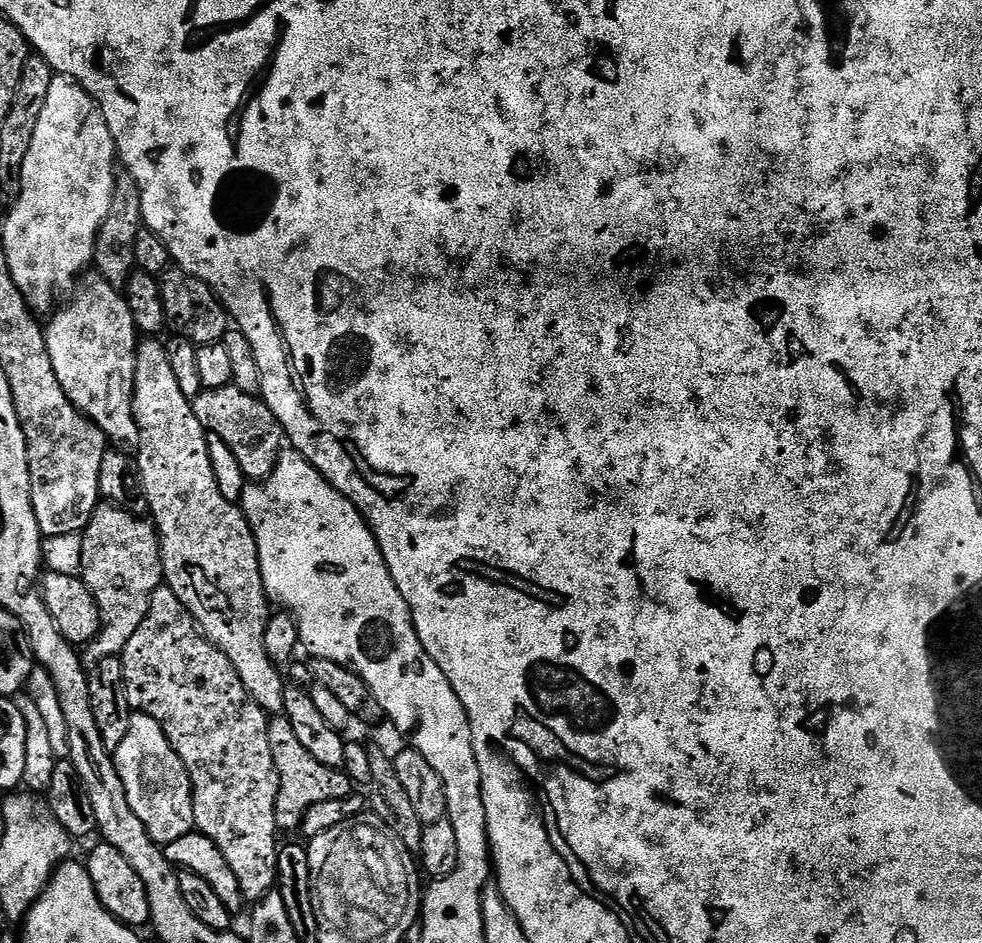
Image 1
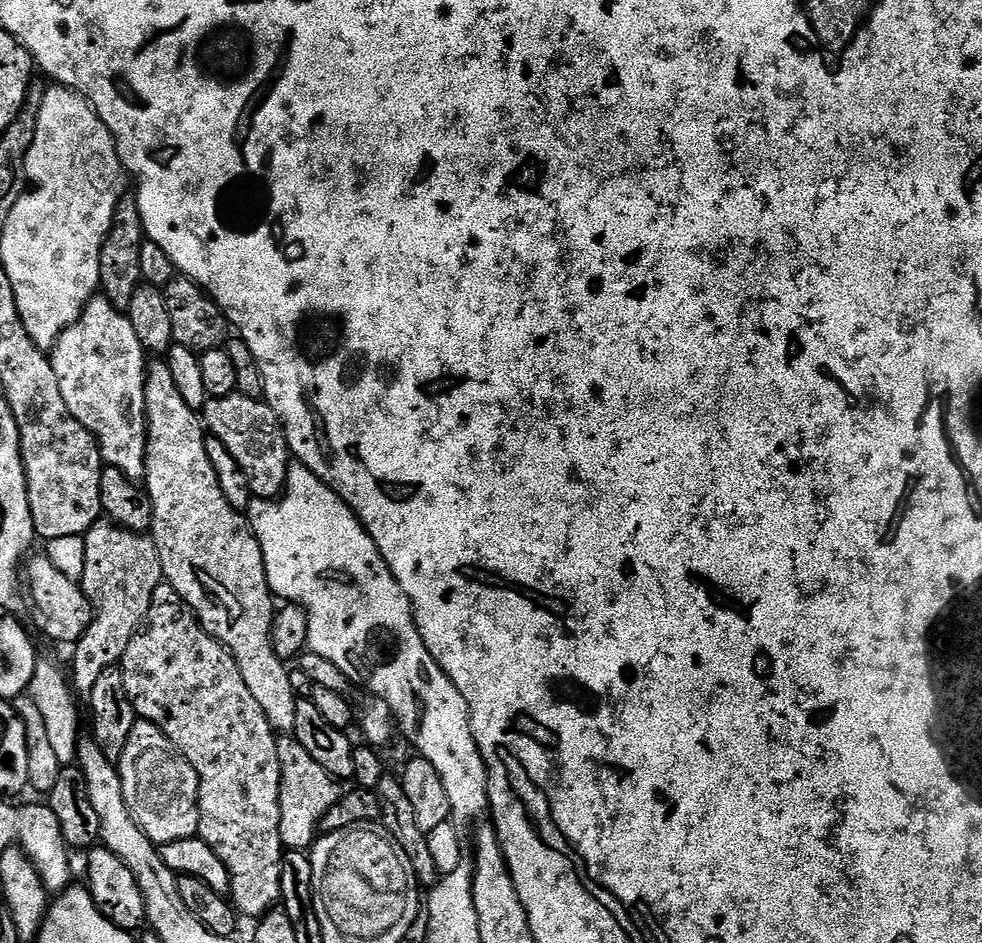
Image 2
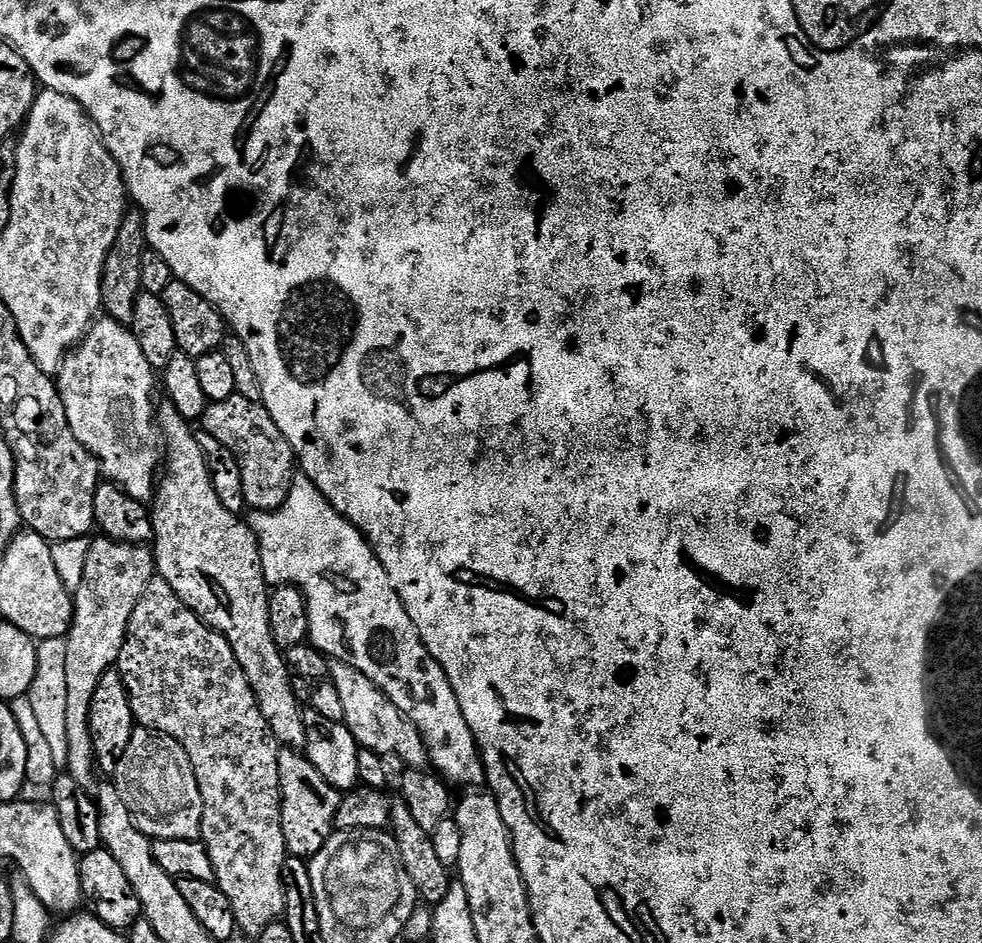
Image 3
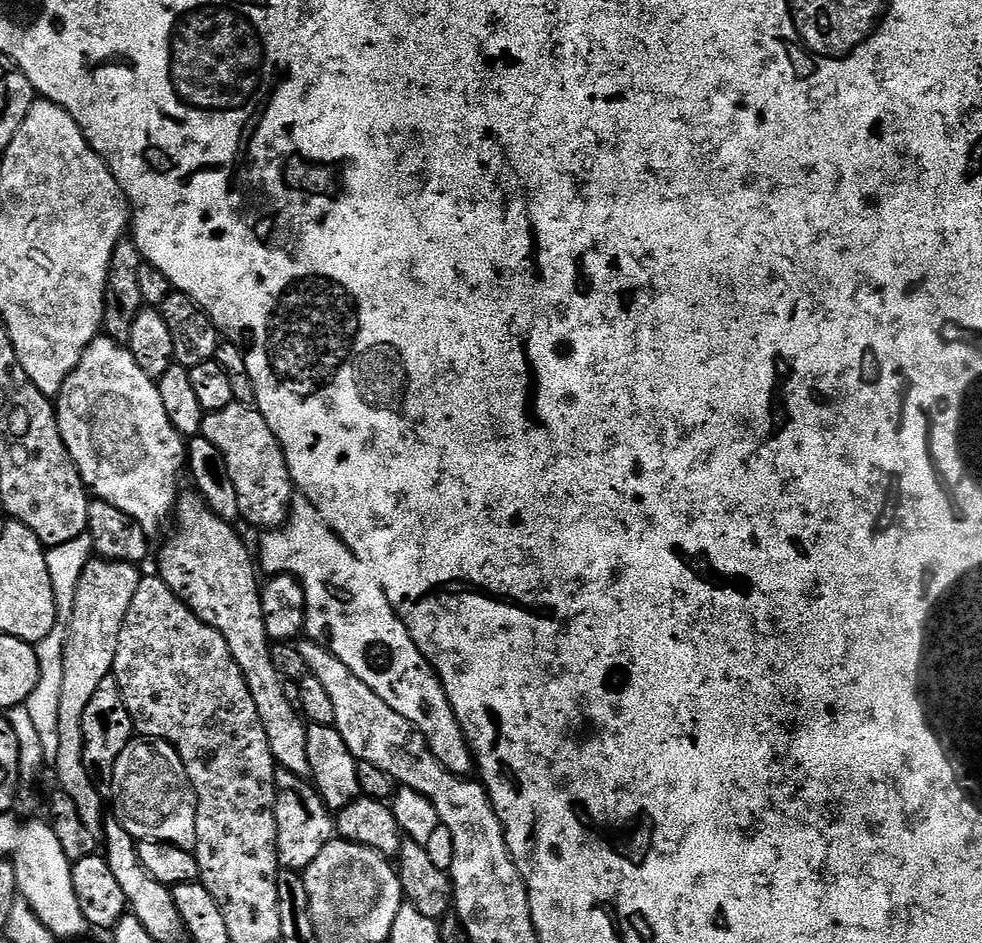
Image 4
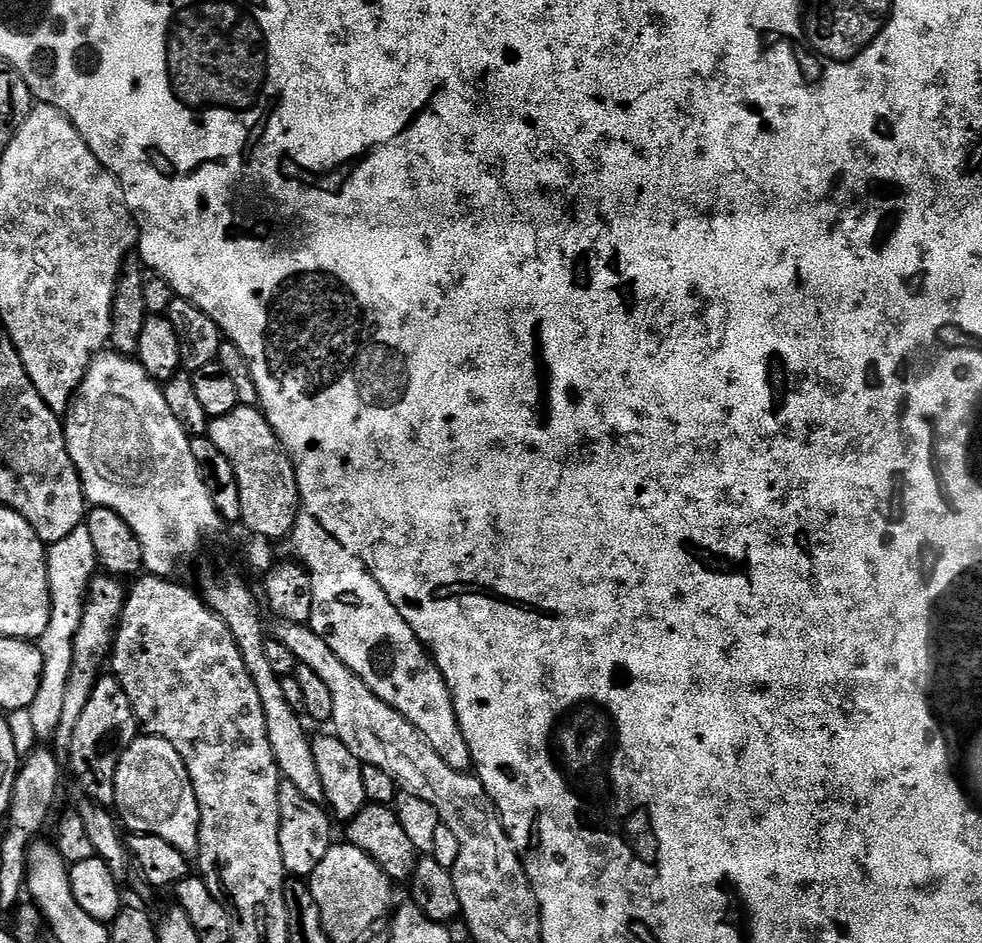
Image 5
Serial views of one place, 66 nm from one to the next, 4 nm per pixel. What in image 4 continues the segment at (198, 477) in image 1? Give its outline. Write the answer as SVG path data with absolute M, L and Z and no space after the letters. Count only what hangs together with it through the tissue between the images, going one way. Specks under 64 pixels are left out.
M193 495L179 505L180 533L161 550L158 575L199 620L226 638L230 654L250 686L254 706L258 706L258 718L262 718L272 757L283 771L307 777L310 773L310 758L306 754L308 724L297 705L286 698L286 681L272 661L272 644L262 618L262 584L259 579L256 581L257 561L253 553L252 556L248 553L243 538L232 529L235 527L213 512L199 495Z

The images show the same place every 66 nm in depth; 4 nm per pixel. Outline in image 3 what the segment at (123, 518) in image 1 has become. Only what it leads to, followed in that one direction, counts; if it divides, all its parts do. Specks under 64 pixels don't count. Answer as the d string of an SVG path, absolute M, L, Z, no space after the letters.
M107 538L99 539L92 540L90 554L86 554L86 574L82 574L82 586L74 592L72 628L66 637L66 772L88 794L95 793L98 787L94 738L90 738L90 702L94 702L94 690L98 690L98 682L102 682L105 672L113 671L117 667L120 651L128 638L134 606L138 606L138 598L142 598L146 586L157 575L151 547Z

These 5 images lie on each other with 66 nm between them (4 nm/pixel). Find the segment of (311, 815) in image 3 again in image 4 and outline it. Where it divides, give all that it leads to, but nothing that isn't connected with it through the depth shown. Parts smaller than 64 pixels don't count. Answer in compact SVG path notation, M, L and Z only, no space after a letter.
M281 771L276 778L276 787L279 789L276 797L276 848L280 851L281 865L288 870L306 869L334 838L336 822L333 809L325 804L315 784L293 772Z

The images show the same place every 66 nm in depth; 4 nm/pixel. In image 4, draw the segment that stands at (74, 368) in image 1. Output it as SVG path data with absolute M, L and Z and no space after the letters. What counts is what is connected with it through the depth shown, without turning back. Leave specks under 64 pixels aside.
M101 334L97 336L94 342L90 342L88 349L80 356L78 366L72 371L70 378L66 378L66 382L62 386L54 407L66 450L73 462L76 463L76 468L80 471L80 477L84 480L84 485L87 486L89 493L95 499L105 500L107 504L118 506L124 514L134 518L142 526L144 532L155 534L167 522L168 515L171 512L173 515L174 509L178 504L176 495L180 492L180 475L185 475L186 472L186 440L178 430L174 430L170 418L166 418L166 410L162 406L162 394L157 381L153 377L148 376L146 370L142 370L142 366L138 364L134 354L127 346L119 344L117 340L112 340L107 334Z

